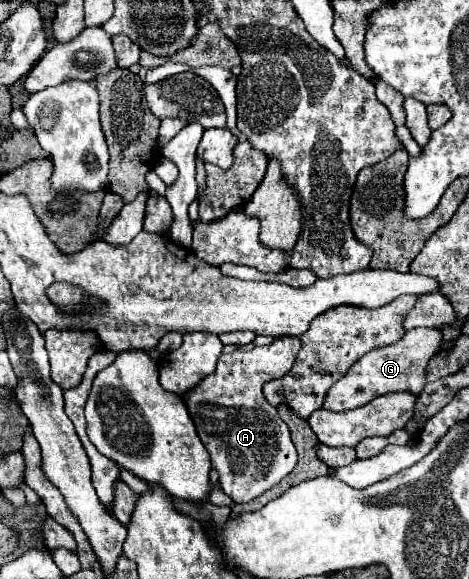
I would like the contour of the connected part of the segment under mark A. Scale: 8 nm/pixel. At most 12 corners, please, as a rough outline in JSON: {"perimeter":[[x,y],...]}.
{"perimeter":[[301,340],[221,354],[183,394],[235,504],[297,464],[263,384]]}

